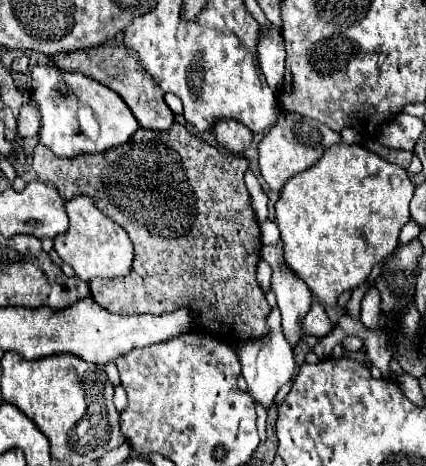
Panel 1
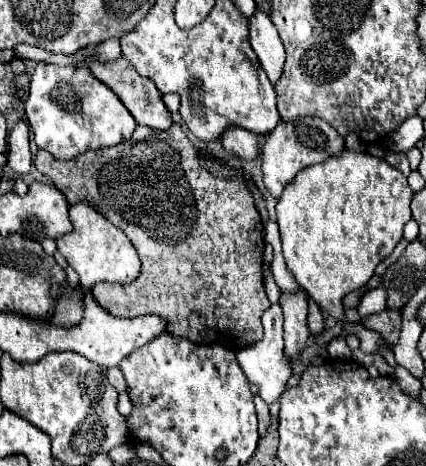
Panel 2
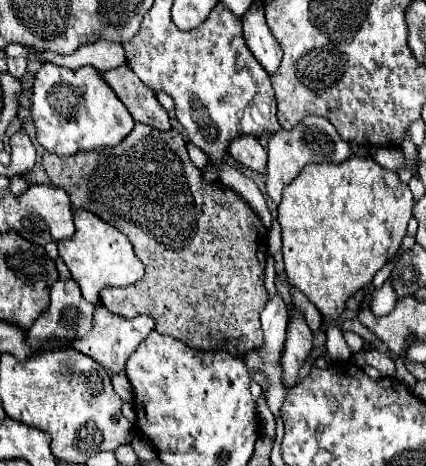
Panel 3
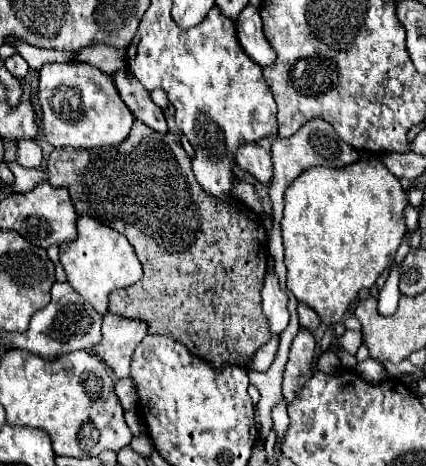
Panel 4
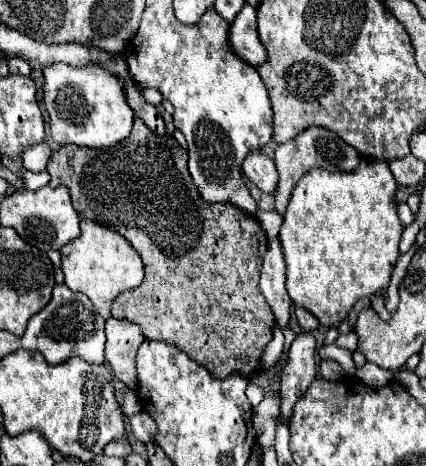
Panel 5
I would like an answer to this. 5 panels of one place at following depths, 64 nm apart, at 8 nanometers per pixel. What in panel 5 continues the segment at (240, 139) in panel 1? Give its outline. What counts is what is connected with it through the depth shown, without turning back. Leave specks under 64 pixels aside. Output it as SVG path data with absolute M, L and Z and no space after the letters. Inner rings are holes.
M252 152L242 164L244 174L266 194L274 194L278 186L278 172L272 158L264 152Z

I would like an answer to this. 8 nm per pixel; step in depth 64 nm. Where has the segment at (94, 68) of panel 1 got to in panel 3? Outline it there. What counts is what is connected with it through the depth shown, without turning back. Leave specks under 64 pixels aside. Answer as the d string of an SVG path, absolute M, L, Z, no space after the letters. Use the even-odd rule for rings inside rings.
M124 64L114 70L102 72L102 78L110 84L116 96L124 102L136 122L154 126L158 130L170 130L166 110L154 98L154 90L144 86L138 76Z

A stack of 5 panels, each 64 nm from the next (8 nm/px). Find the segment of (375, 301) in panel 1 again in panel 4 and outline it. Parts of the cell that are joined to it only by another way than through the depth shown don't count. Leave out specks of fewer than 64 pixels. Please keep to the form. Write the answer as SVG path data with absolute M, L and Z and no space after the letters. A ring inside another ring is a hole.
M400 264L390 270L390 276L388 276L386 284L384 284L382 290L380 290L378 312L380 312L382 316L388 316L388 314L392 314L392 312L398 308L398 298L400 298L398 284L400 284Z

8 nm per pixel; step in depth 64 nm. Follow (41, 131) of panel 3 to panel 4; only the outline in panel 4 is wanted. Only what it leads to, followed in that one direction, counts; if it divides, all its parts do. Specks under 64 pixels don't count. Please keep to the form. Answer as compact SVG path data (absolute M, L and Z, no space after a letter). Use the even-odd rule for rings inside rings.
M44 64L40 70L38 100L42 106L44 136L54 148L102 148L120 144L132 128L134 114L122 102L114 78L96 66Z

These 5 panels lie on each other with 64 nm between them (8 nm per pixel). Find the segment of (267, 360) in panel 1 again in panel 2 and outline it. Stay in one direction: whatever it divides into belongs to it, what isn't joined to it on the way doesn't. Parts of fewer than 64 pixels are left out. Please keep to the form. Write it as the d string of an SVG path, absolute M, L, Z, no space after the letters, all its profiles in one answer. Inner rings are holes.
M272 304L264 314L262 314L262 326L264 326L264 338L248 348L242 348L240 352L236 352L236 358L240 362L240 366L244 368L244 374L246 378L256 384L260 388L260 396L266 404L272 404L276 402L284 388L286 388L286 382L288 378L292 376L292 370L290 370L290 364L288 360L284 358L284 340L282 340L282 324L284 324L284 316L282 316L282 306L280 304Z

